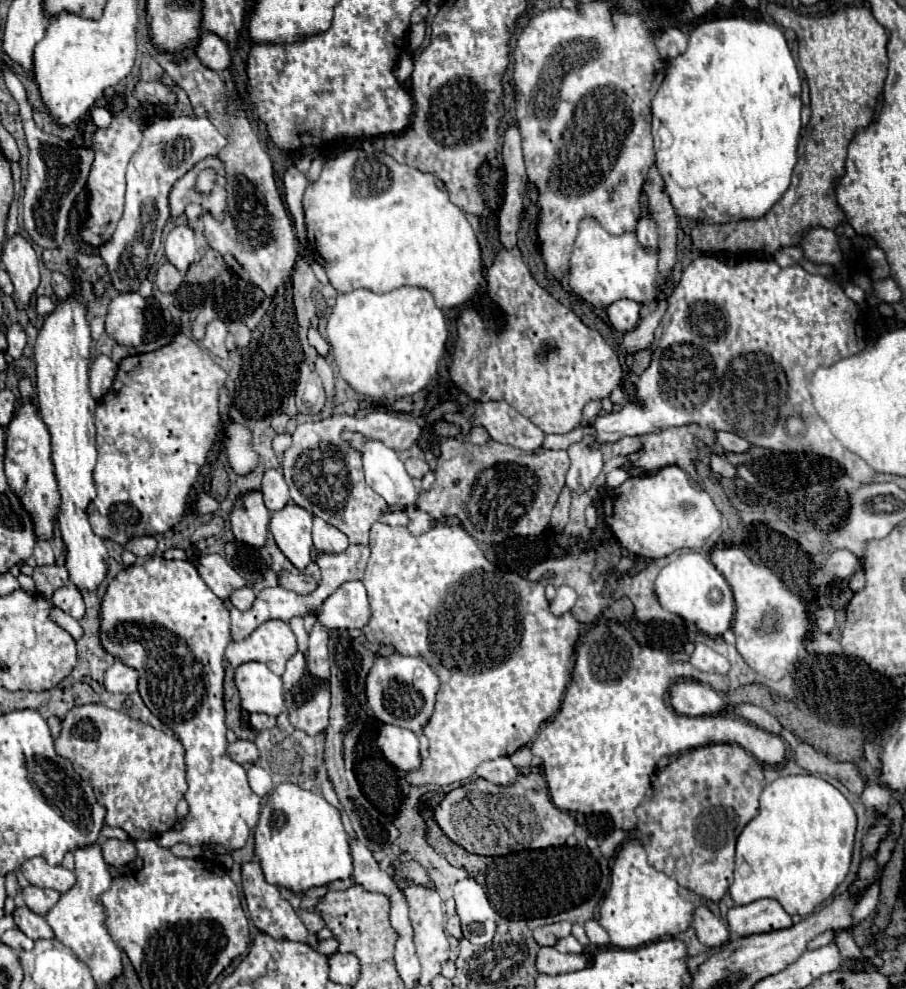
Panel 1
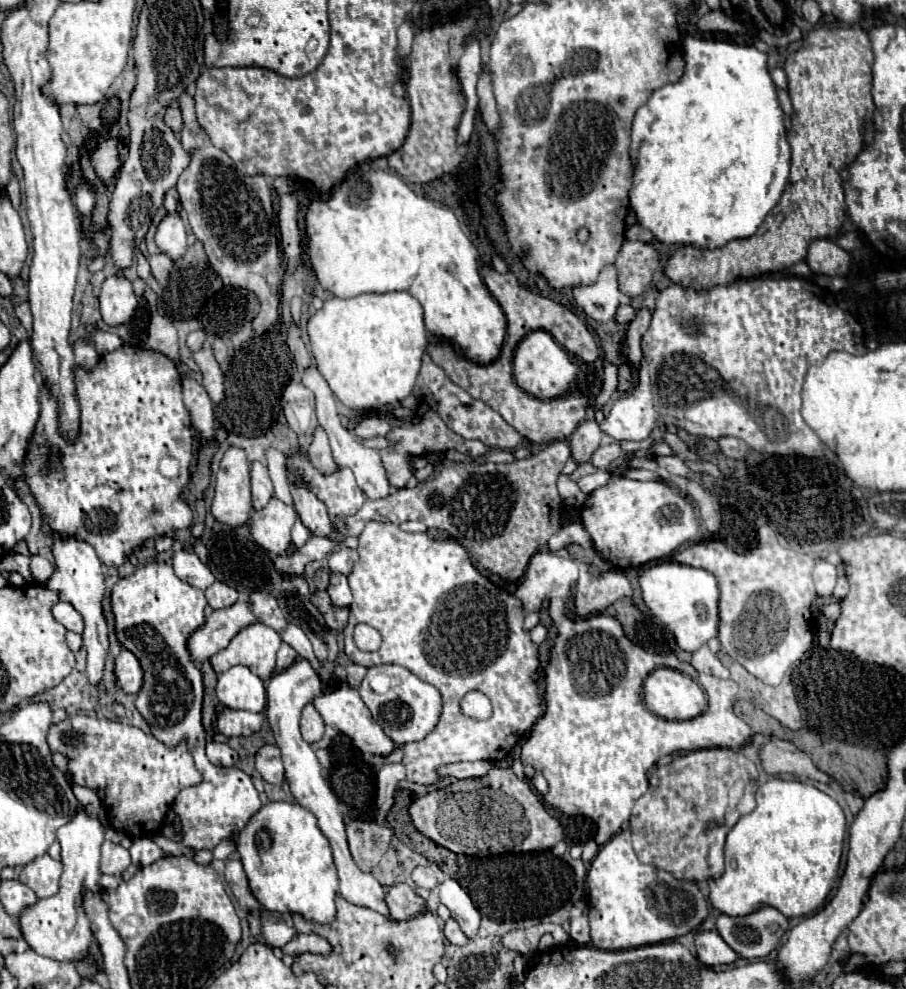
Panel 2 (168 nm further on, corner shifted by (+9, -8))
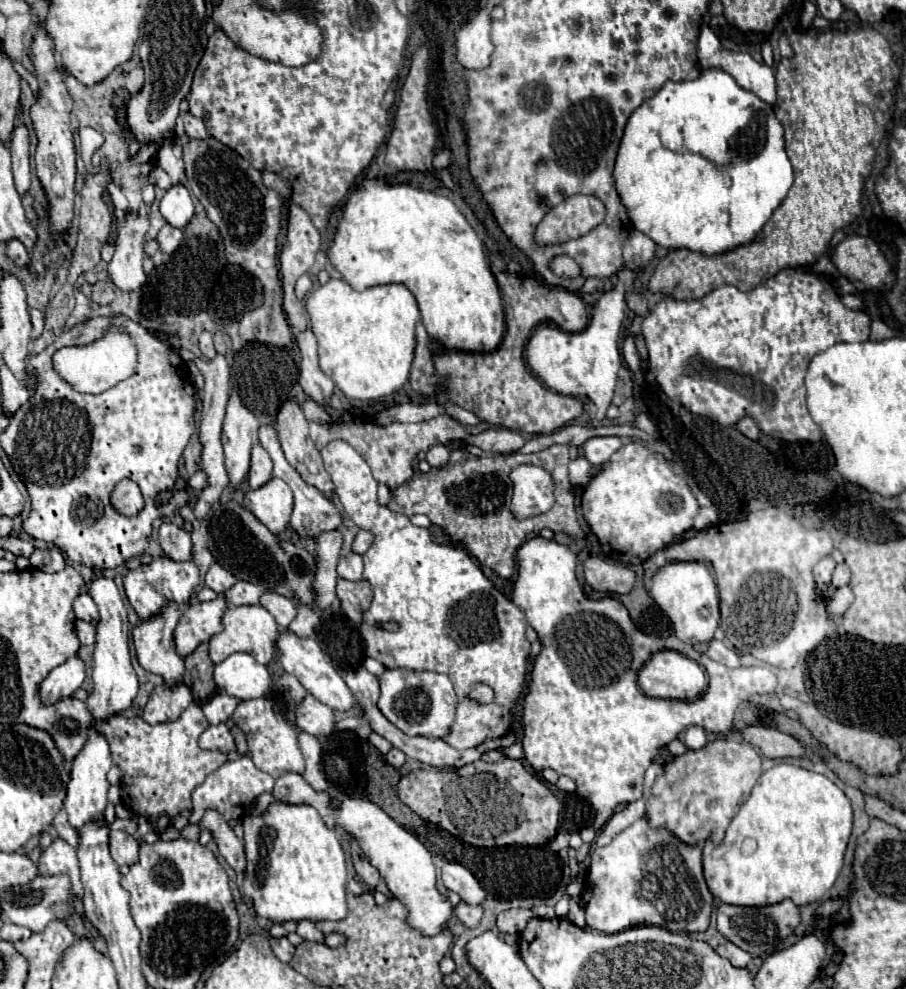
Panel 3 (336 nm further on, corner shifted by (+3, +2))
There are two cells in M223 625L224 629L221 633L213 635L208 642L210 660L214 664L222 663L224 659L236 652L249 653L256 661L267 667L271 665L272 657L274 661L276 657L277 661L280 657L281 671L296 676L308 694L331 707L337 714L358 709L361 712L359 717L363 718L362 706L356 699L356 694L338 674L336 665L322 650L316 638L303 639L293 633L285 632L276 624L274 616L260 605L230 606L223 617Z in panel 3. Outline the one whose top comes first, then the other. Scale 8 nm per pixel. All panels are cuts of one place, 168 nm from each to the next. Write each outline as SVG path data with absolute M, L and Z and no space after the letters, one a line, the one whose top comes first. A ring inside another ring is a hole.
M260 605L230 606L223 617L223 625L224 629L221 633L213 635L208 642L210 660L214 664L222 663L224 659L236 652L249 653L254 656L256 661L267 667L271 665L272 657L275 661L277 657L276 641L278 641L282 629L276 624L274 616L267 609Z
M280 630L280 636L276 641L277 661L280 657L282 663L281 671L292 674L298 678L301 685L308 691L308 694L316 697L318 701L331 707L333 712L340 714L341 712L350 711L350 709L358 709L360 718L363 718L362 706L356 699L356 694L346 685L346 682L338 674L336 665L331 662L330 656L322 650L316 638L300 638L293 633Z

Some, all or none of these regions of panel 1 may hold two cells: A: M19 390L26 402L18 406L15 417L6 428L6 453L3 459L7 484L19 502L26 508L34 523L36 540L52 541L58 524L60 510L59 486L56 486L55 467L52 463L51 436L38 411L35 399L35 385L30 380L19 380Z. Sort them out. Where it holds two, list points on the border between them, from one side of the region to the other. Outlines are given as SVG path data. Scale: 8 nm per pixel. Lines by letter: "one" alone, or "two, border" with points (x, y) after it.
A: one

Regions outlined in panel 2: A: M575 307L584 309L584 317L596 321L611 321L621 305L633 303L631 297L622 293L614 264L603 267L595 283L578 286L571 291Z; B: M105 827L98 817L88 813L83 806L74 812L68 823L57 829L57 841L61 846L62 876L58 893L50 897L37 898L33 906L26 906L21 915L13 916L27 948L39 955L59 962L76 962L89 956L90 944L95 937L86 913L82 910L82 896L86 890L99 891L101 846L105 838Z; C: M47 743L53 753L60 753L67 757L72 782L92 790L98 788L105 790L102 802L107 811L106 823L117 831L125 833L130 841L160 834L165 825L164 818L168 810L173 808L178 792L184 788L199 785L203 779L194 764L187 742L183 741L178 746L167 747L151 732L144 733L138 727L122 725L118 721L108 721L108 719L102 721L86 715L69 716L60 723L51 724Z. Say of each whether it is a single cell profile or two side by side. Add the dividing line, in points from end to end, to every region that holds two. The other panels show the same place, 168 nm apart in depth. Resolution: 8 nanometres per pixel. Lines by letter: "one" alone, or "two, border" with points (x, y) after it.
A: one
B: one
C: one

